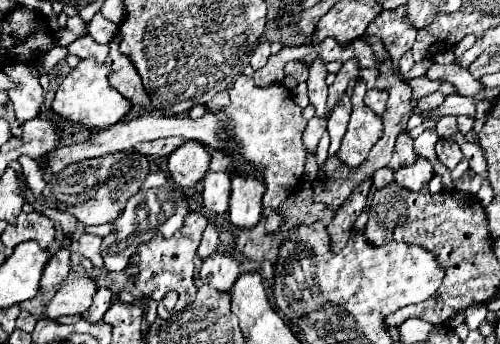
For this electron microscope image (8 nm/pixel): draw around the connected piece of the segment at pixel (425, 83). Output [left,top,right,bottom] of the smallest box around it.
[403,76,441,100]

